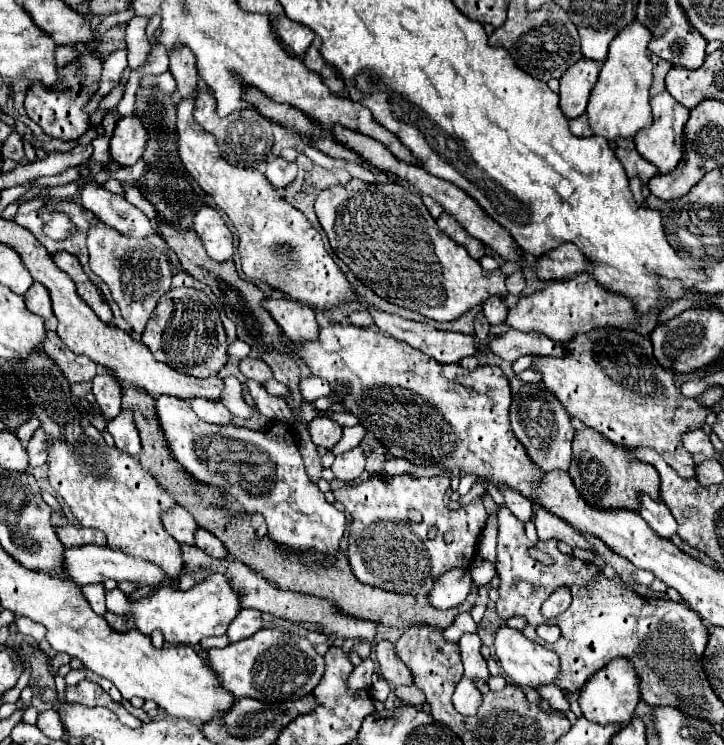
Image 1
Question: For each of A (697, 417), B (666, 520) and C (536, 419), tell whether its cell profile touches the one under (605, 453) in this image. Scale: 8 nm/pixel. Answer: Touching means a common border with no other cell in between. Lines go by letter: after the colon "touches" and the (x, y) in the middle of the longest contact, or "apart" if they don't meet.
A: touches (607, 438)
B: touches (648, 496)
C: touches (571, 452)

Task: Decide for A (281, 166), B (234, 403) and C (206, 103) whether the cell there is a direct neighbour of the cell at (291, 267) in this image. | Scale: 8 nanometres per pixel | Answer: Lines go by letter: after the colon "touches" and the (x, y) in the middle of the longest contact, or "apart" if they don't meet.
A: touches (270, 183)
B: apart
C: touches (215, 141)

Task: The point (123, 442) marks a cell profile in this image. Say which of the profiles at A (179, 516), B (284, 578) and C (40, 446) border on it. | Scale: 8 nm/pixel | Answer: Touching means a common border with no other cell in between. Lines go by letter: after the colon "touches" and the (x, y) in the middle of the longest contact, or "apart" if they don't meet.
A: apart
B: touches (135, 425)
C: apart

